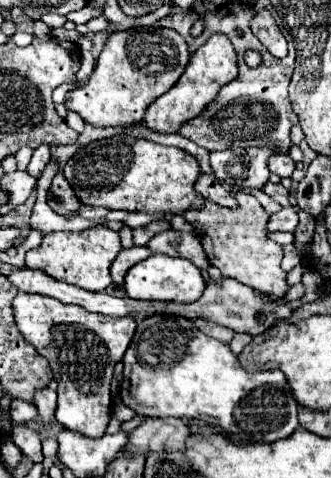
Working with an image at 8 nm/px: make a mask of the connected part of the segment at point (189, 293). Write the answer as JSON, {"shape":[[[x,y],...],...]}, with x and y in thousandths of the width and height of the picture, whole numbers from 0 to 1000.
{"shape":[[[462,531],[444,544],[408,552],[384,577],[378,577],[378,611],[390,623],[408,628],[529,628],[529,632],[589,632],[619,607],[607,565],[583,556],[571,544],[547,540],[511,540],[511,536],[480,536]]]}

